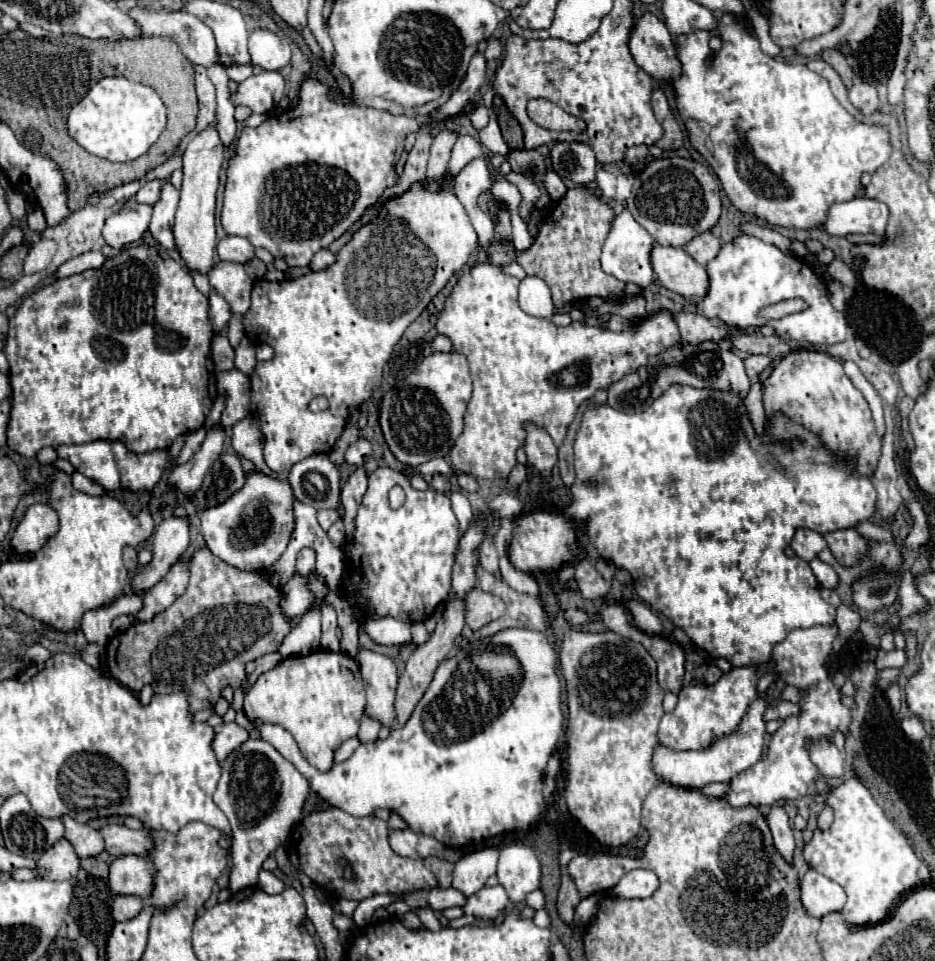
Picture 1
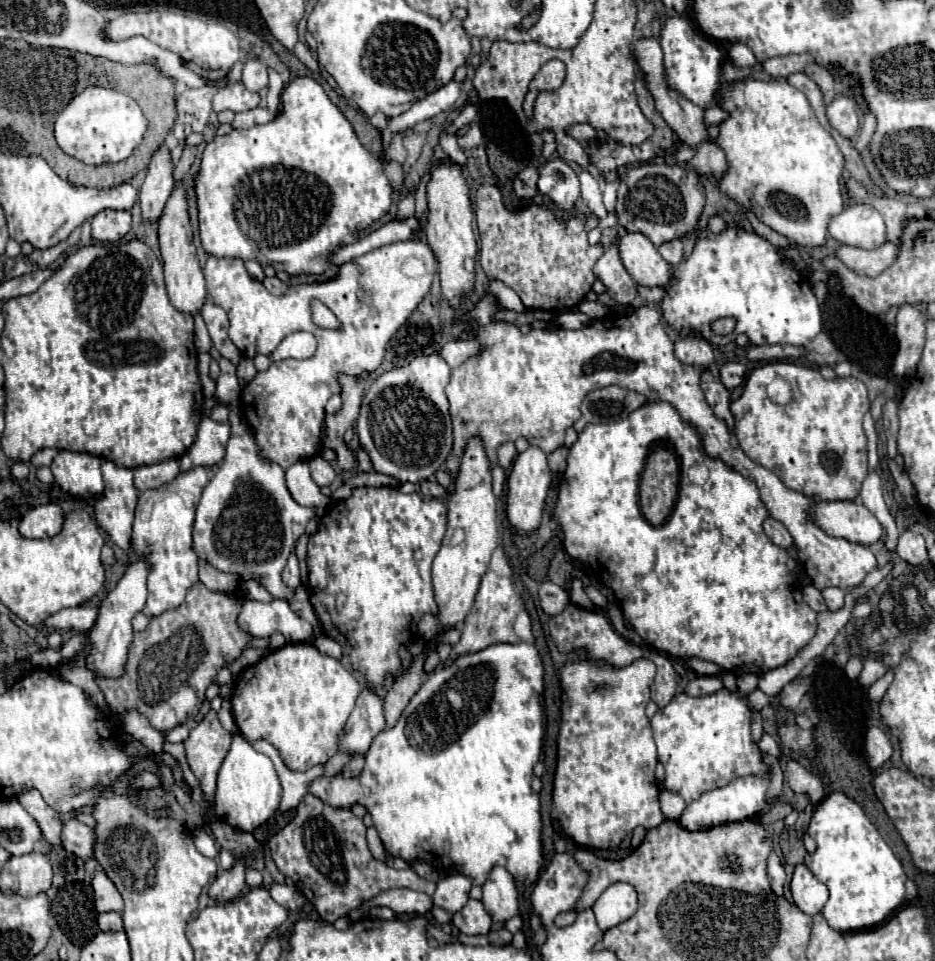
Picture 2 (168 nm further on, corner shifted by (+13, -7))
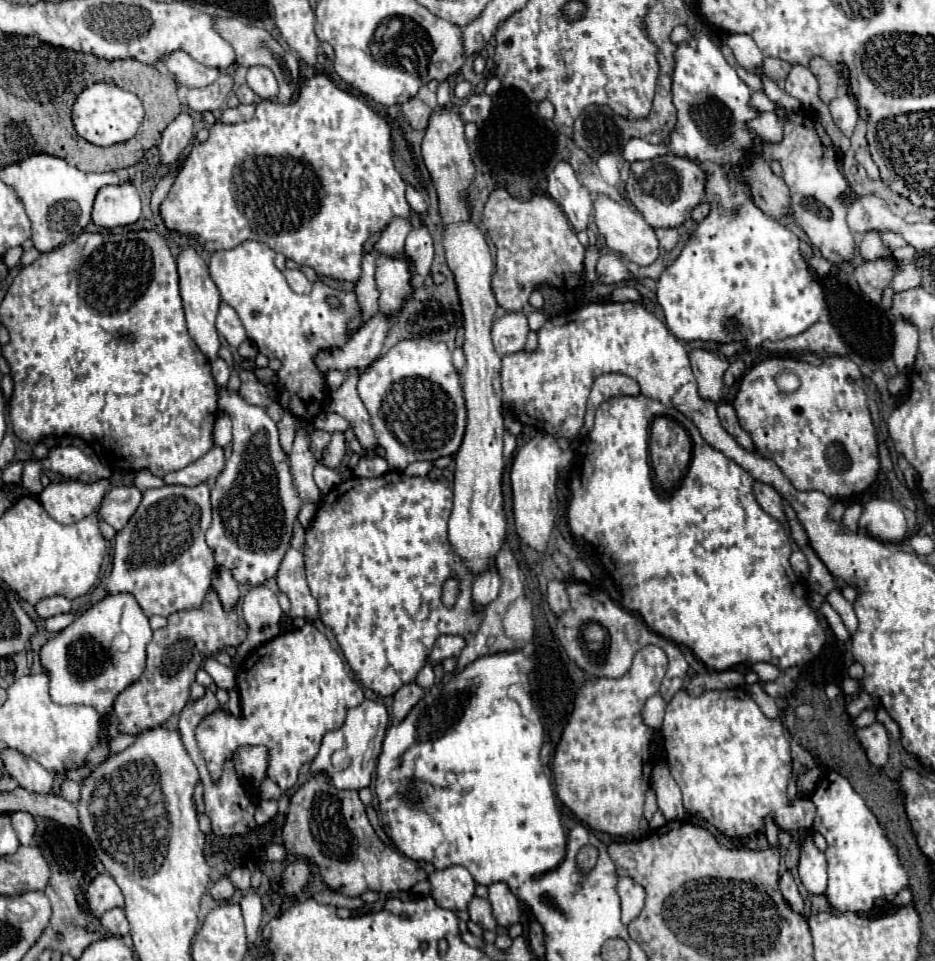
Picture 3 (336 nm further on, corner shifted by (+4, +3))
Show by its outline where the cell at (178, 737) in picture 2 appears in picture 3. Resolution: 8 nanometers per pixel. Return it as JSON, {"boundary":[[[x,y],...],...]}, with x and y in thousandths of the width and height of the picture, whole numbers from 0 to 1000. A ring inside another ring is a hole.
{"boundary":[[[129,764],[121,768],[118,772],[118,781],[120,785],[129,783],[139,776],[145,770],[147,765]]]}

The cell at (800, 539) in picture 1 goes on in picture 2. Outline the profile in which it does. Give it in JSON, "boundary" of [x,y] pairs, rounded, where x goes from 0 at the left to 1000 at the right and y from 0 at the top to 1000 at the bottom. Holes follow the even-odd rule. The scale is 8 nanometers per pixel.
{"boundary":[[[819,538],[819,542],[817,542],[817,555],[826,561],[826,565],[828,567],[832,567],[832,569],[839,569],[839,571],[843,571],[843,569],[847,569],[847,559],[845,559],[845,555],[843,555],[843,550],[834,544],[834,542],[830,542],[828,538]]]}

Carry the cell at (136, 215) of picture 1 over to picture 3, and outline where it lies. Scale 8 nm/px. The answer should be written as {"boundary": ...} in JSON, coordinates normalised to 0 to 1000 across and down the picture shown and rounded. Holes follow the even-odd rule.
{"boundary":[[[142,190],[108,195],[99,213],[99,232],[104,236],[121,238],[140,234],[151,224],[149,201]]]}

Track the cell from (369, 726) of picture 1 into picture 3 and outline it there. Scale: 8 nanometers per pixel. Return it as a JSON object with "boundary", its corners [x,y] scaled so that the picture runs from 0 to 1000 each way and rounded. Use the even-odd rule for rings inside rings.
{"boundary":[[[337,804],[311,829],[303,858],[303,879],[311,890],[337,900],[341,913],[354,927],[371,933],[386,933],[390,927],[410,931],[437,927],[444,919],[457,915],[457,908],[442,894],[407,877],[393,852],[384,823],[360,823],[348,804]]]}

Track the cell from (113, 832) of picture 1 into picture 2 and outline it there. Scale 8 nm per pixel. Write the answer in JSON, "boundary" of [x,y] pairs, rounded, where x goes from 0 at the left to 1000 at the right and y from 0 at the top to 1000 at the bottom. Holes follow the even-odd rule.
{"boundary":[[[73,852],[66,858],[66,875],[68,875],[68,881],[75,883],[75,888],[79,888],[88,894],[101,892],[98,890],[98,881],[101,881],[98,861],[94,861],[81,852]]]}

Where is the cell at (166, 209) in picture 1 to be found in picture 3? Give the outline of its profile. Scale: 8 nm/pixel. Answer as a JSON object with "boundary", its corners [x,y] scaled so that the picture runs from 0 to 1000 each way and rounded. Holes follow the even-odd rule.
{"boundary":[[[194,118],[187,126],[181,128],[181,132],[174,138],[172,151],[170,151],[170,165],[172,172],[179,172],[185,176],[185,172],[191,170],[198,153],[206,147],[209,136],[206,136],[206,124],[202,118]]]}

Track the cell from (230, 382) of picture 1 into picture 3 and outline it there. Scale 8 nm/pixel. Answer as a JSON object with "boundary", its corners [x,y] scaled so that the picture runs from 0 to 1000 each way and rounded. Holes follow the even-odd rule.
{"boundary":[[[228,463],[217,476],[202,482],[194,490],[179,492],[174,498],[179,505],[213,505],[217,501],[226,503],[239,490],[239,484],[241,484],[239,467],[234,463]]]}

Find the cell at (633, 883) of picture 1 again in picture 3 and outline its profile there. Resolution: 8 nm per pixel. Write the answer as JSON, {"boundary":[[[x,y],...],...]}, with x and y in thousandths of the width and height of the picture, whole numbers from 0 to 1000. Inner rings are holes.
{"boundary":[[[664,913],[660,919],[662,935],[664,935],[664,958],[673,963],[688,946],[690,927],[683,919],[679,919],[675,913]]]}

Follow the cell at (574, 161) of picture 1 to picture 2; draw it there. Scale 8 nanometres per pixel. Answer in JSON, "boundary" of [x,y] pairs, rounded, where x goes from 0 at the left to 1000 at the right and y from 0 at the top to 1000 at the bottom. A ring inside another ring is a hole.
{"boundary":[[[601,165],[586,168],[582,172],[582,176],[578,178],[578,184],[575,184],[573,193],[575,193],[575,199],[586,203],[590,213],[601,222],[612,220],[614,211],[620,205],[618,182]]]}

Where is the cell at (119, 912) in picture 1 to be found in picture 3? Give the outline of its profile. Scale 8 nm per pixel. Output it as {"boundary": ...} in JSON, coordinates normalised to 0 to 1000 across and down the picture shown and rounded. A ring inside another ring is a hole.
{"boundary":[[[119,946],[108,954],[108,963],[121,971],[121,973],[136,973],[138,971],[138,958],[134,954],[132,946]]]}

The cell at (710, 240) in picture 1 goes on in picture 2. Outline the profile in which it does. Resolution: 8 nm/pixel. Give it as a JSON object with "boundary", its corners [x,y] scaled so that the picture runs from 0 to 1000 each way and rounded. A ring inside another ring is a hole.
{"boundary":[[[725,249],[714,251],[714,253],[708,253],[708,255],[704,257],[704,263],[706,263],[706,265],[710,267],[710,272],[717,274],[717,276],[725,276],[725,274],[732,270],[732,265],[729,265],[729,253],[727,253]]]}

